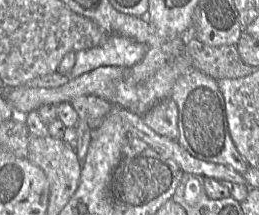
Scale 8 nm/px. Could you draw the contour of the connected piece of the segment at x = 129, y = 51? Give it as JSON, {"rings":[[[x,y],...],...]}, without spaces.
{"rings":[[[109,35],[101,45],[75,52],[75,64],[67,76],[73,79],[103,66],[131,67],[149,48],[128,37]]]}

